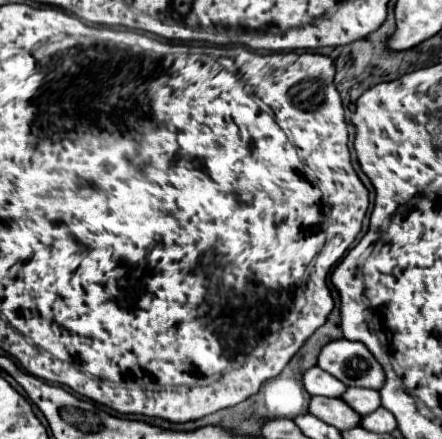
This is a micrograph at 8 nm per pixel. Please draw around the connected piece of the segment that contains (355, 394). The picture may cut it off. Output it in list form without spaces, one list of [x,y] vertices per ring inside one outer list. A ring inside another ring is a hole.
[[[348,388],[346,394],[342,394],[342,400],[348,402],[358,414],[366,416],[380,408],[380,392],[368,390],[368,388]]]

